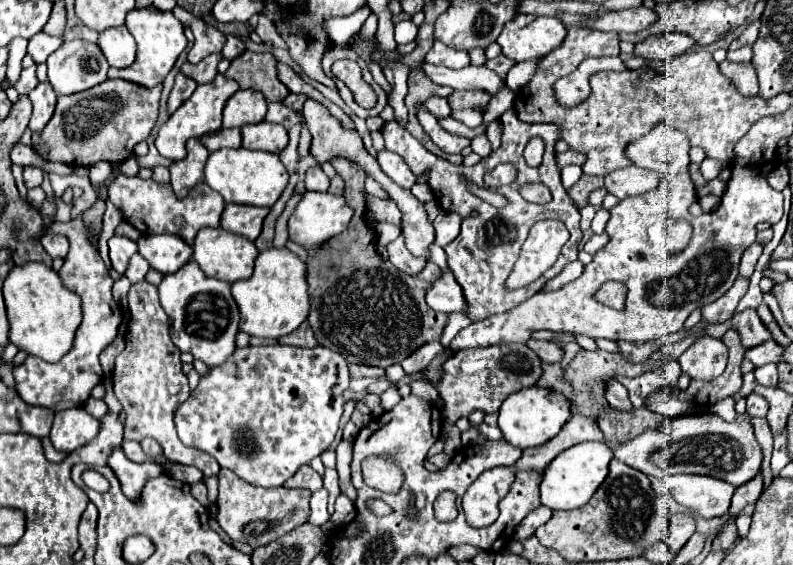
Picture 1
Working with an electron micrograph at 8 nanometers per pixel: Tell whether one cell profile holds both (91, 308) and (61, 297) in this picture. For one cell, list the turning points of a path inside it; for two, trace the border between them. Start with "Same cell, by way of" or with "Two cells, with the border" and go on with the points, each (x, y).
Two cells, with the border (29, 355), (37, 356), (49, 363), (59, 362), (62, 356), (70, 351), (76, 330), (81, 324), (83, 314), (80, 297), (62, 284), (58, 273)

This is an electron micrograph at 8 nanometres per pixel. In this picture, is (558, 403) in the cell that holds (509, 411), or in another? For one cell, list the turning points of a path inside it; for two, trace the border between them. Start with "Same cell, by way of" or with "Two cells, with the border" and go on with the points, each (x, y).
Same cell, by way of (533, 411)

